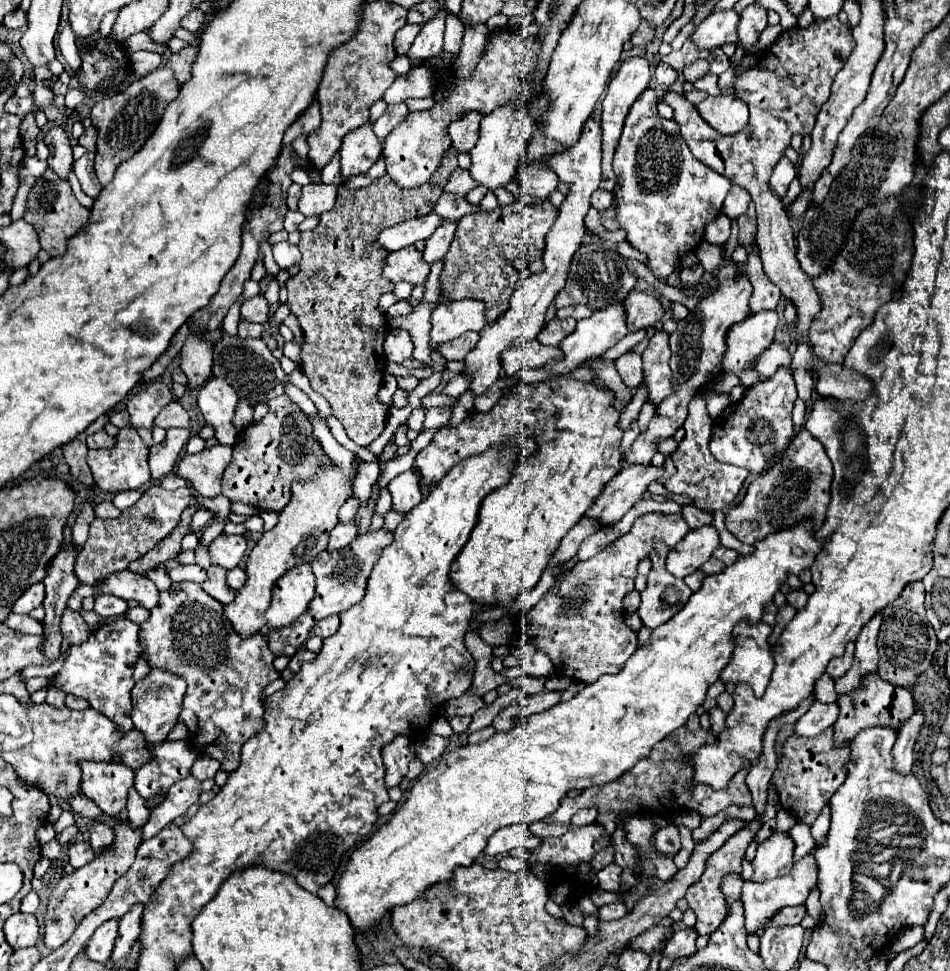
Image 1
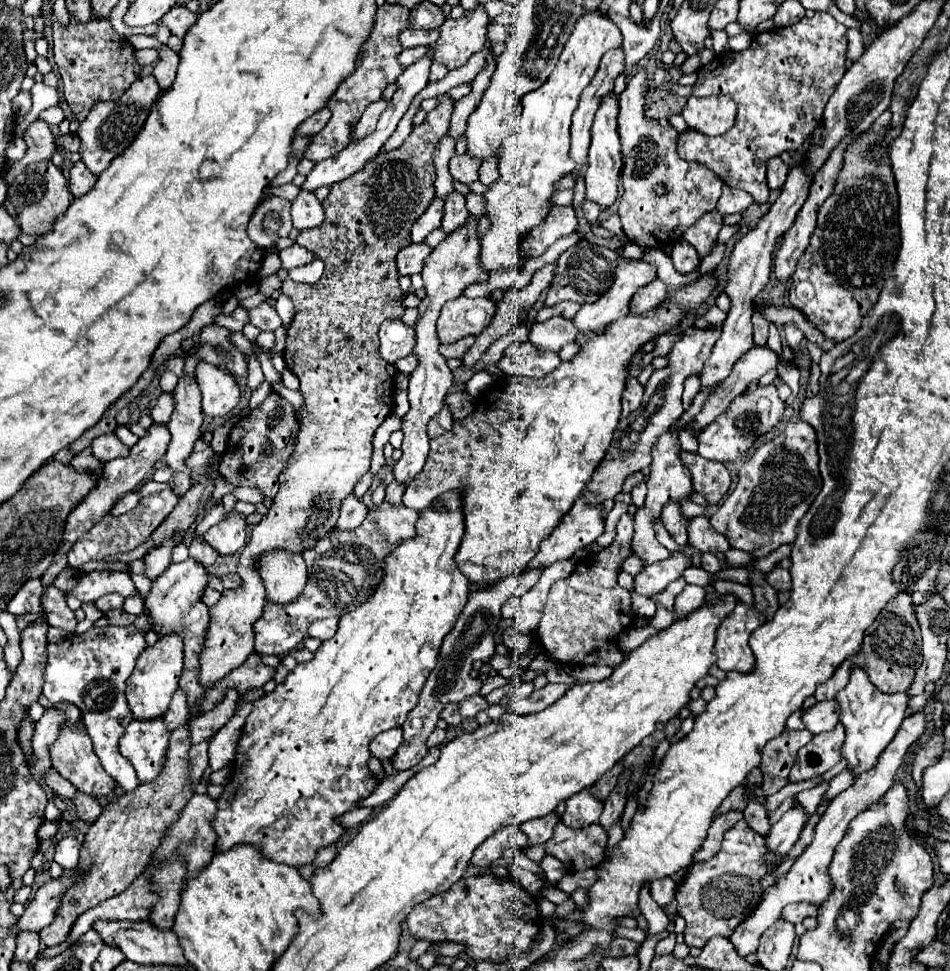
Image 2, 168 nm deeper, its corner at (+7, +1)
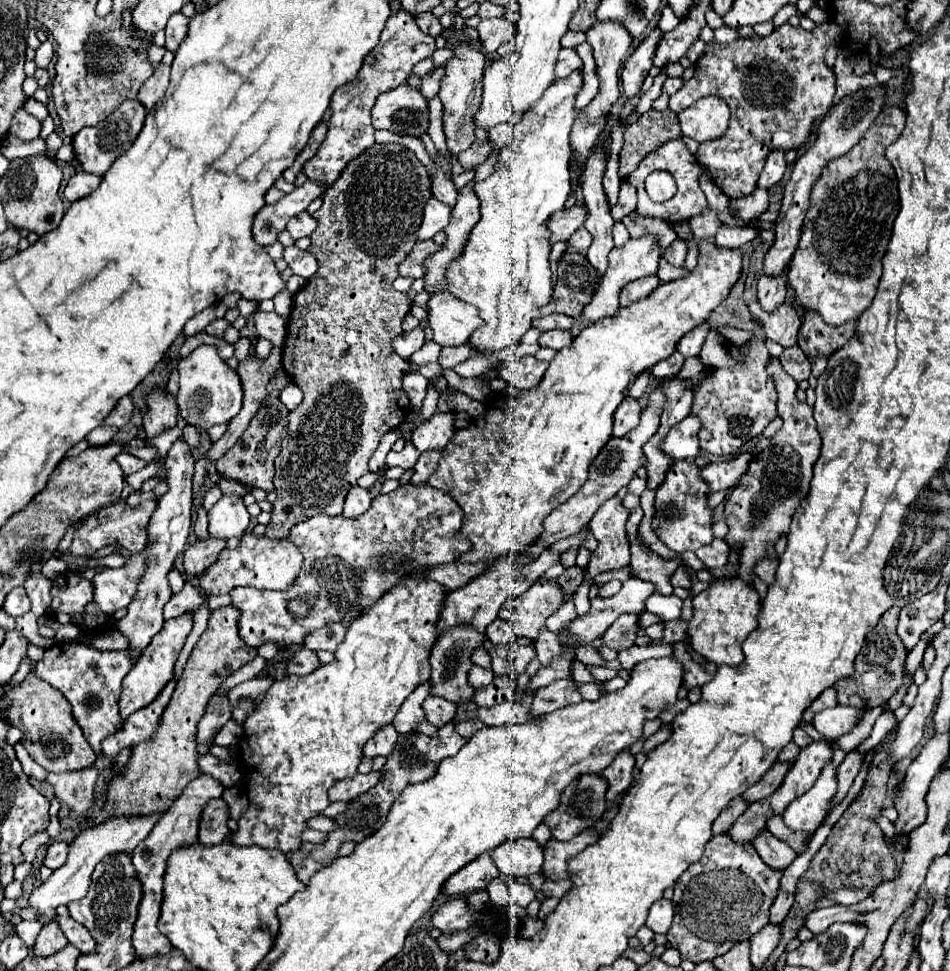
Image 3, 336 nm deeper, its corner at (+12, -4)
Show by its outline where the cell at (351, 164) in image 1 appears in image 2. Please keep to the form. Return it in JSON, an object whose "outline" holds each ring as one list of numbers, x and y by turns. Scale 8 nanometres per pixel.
{"outline":[[379,100,379,102,367,106,367,110,363,112,363,116,361,116,361,120,359,120,359,126,355,128,355,140,363,138,363,136,367,136,367,134,371,134,371,132,375,130,377,120,379,120,379,116,387,110,387,106,389,106,387,100]]}

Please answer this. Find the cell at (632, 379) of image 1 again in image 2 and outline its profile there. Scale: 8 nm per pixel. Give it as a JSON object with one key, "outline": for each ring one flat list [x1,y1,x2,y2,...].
{"outline":[[629,378,625,392,623,392,623,412,621,412,621,416,625,418,633,410,637,410,639,404,641,404,641,398,643,398,643,386,639,384,637,378]]}

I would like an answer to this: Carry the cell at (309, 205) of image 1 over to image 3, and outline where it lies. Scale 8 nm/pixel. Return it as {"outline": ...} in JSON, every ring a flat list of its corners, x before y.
{"outline":[[304,211,304,213,296,215,296,217,292,217,292,219,288,221,288,227,286,227,286,229,290,231,290,235,292,235,294,239,308,237,308,235,316,229,316,219,314,219,308,211]]}

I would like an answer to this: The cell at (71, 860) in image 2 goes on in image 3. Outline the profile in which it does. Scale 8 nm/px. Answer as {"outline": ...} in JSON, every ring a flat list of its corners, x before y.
{"outline":[[54,841,48,847,44,865,50,867,50,869,58,869,58,867,62,867,66,863,66,857,68,857,68,845,64,841]]}

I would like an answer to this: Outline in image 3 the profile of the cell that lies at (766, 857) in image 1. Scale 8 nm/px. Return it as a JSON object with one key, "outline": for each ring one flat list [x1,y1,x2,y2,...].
{"outline":[[830,763,822,769,810,791,794,799,784,811,784,825,792,831,812,833,824,821,830,799,836,793,836,767]]}

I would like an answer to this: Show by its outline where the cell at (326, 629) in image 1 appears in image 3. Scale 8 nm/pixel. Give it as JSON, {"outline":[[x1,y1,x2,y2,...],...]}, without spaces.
{"outline":[[328,623,324,629,312,631,306,639,304,639,304,647,318,651,318,649,326,649,326,651,334,651,338,647,338,643,342,641,346,633,346,623]]}

